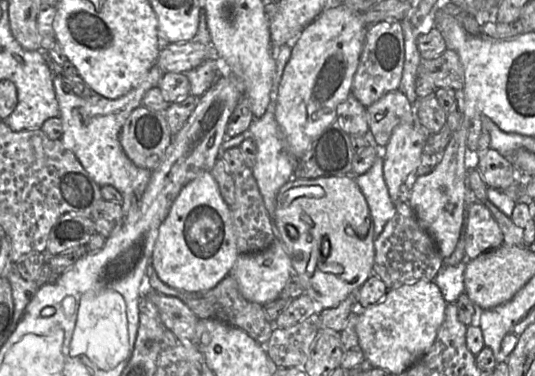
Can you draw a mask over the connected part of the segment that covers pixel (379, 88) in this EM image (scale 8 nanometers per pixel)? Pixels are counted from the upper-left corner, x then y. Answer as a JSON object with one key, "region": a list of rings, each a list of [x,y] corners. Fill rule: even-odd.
{"region":[[[385,20],[368,26],[351,94],[364,107],[368,107],[386,93],[399,89],[404,61],[405,47],[401,21]]]}

